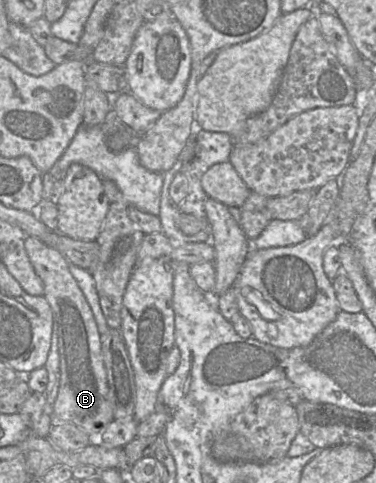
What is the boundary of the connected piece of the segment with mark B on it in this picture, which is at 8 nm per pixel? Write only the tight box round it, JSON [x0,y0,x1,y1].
[24,235,114,444]

